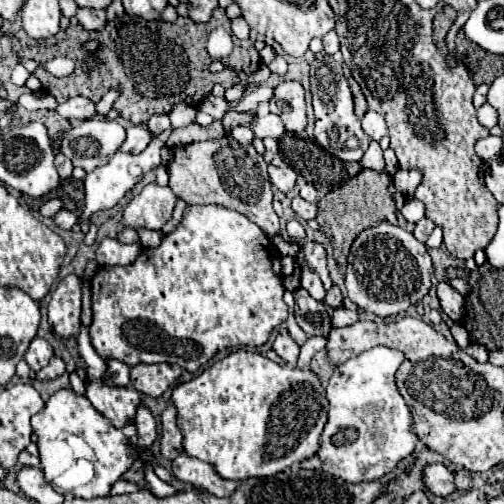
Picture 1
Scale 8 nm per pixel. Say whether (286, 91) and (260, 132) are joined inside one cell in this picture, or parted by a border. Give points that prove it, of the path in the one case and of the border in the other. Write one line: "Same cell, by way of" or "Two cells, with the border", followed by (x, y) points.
Two cells, with the border (268, 109), (273, 114), (277, 114), (277, 116), (281, 118), (283, 124), (285, 125), (286, 131)

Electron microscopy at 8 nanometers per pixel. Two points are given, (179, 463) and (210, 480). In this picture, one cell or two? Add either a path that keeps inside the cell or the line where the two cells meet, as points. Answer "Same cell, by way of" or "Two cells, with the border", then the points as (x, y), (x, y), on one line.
Same cell, by way of (201, 470)

